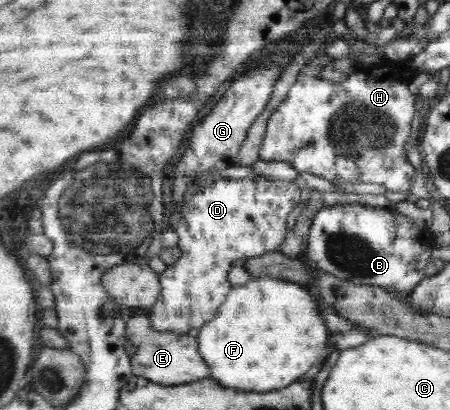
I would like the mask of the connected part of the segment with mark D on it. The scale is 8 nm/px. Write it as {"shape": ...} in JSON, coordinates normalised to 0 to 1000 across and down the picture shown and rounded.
{"shape":[[[487,434],[469,444],[467,456],[449,459],[429,476],[409,500],[402,537],[387,559],[398,578],[393,600],[402,624],[351,668],[356,727],[331,754],[331,780],[342,793],[342,807],[351,802],[351,810],[382,807],[389,817],[418,815],[427,802],[449,800],[478,773],[516,700],[507,683],[516,641],[524,632],[584,624],[589,617],[622,610],[638,573],[640,524],[667,495],[667,466],[669,459],[653,444],[631,439]]]}

